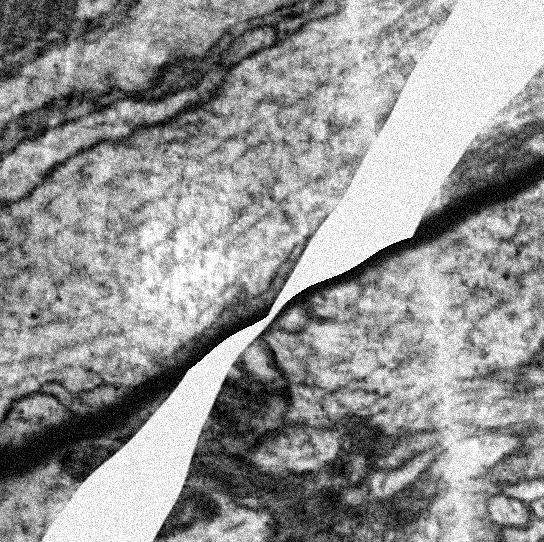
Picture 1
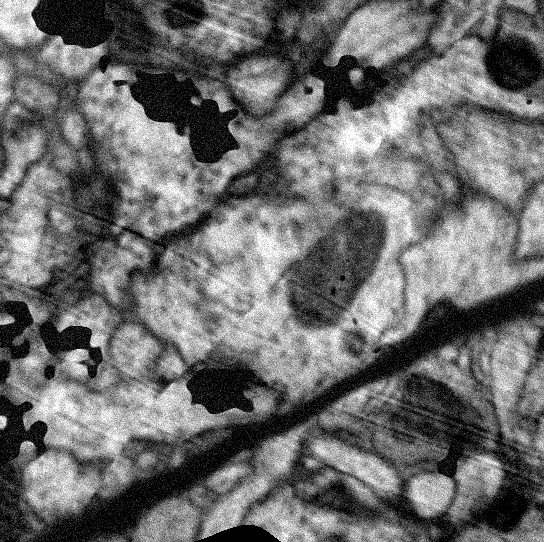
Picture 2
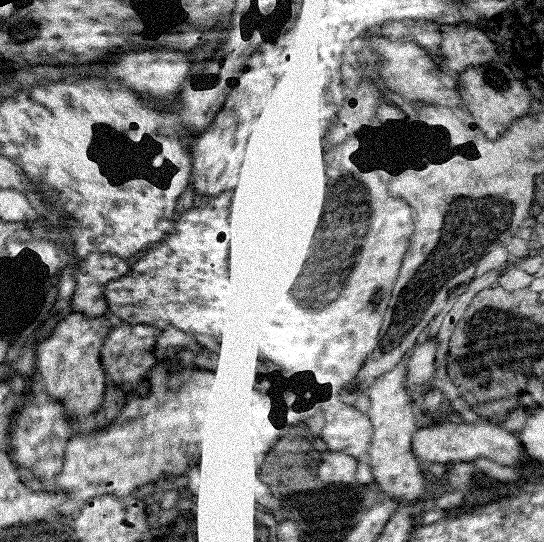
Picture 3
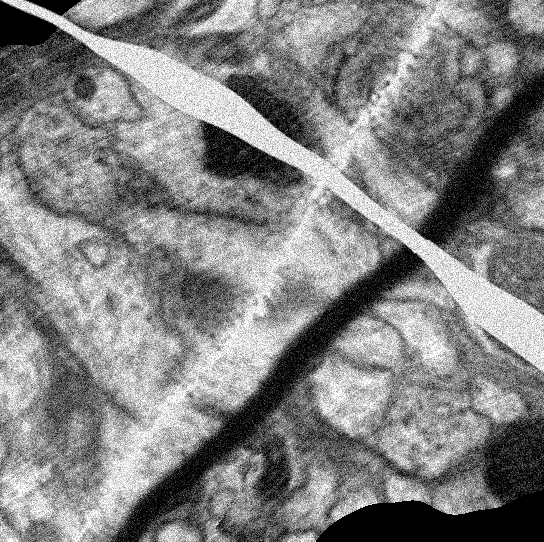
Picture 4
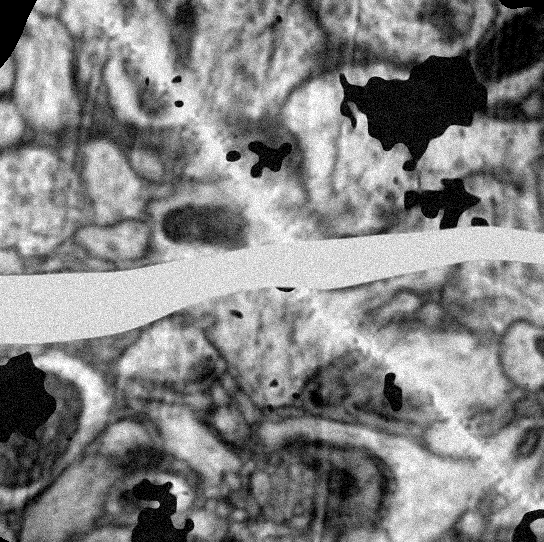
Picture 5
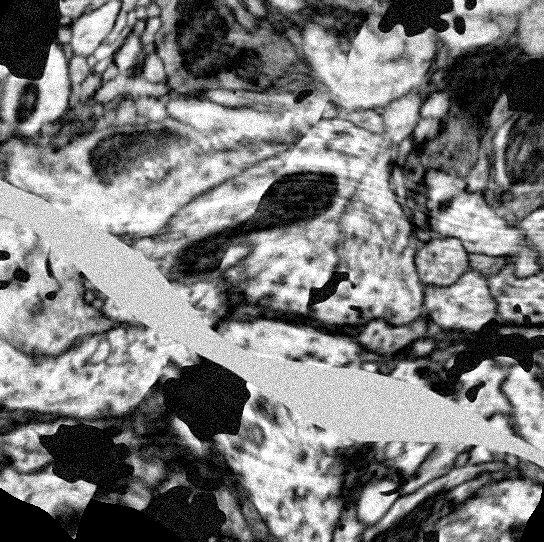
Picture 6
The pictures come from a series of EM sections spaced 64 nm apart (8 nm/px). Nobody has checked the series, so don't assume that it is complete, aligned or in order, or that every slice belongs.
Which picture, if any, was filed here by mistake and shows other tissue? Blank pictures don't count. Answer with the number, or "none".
1

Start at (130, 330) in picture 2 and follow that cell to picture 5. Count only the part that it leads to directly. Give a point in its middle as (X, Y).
(103, 244)

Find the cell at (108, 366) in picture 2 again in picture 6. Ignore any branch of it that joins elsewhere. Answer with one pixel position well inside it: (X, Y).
(486, 265)

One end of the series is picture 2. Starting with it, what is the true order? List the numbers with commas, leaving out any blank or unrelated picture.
2, 3, 6, 4, 5

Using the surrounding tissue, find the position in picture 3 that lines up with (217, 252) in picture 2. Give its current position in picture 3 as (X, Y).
(182, 252)

